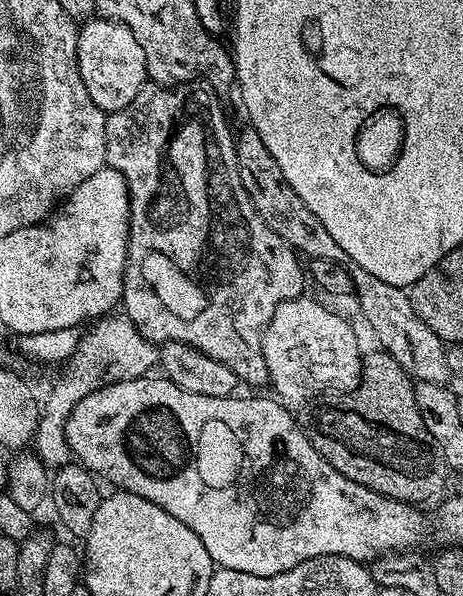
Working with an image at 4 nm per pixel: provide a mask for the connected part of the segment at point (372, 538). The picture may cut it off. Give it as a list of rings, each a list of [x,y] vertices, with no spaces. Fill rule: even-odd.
[[[141,376],[138,378],[125,378],[113,381],[113,386],[107,384],[91,390],[82,401],[74,408],[74,412],[64,423],[64,435],[68,437],[68,448],[73,455],[76,454],[79,461],[87,470],[99,476],[105,483],[113,482],[116,490],[125,490],[131,494],[142,496],[150,500],[150,504],[158,504],[170,516],[182,520],[202,544],[206,544],[206,552],[210,552],[213,563],[225,570],[237,570],[238,572],[250,572],[250,576],[278,576],[278,572],[286,572],[306,560],[314,560],[318,556],[346,556],[356,562],[365,564],[375,563],[377,560],[393,553],[408,552],[419,542],[428,538],[428,522],[424,519],[423,509],[407,502],[399,502],[388,498],[384,494],[374,492],[338,472],[321,454],[314,448],[314,444],[308,439],[307,433],[298,423],[292,419],[292,414],[287,410],[287,405],[281,404],[275,397],[272,398],[215,398],[214,396],[198,396],[194,392],[186,392],[178,388],[168,378],[163,376]]]

